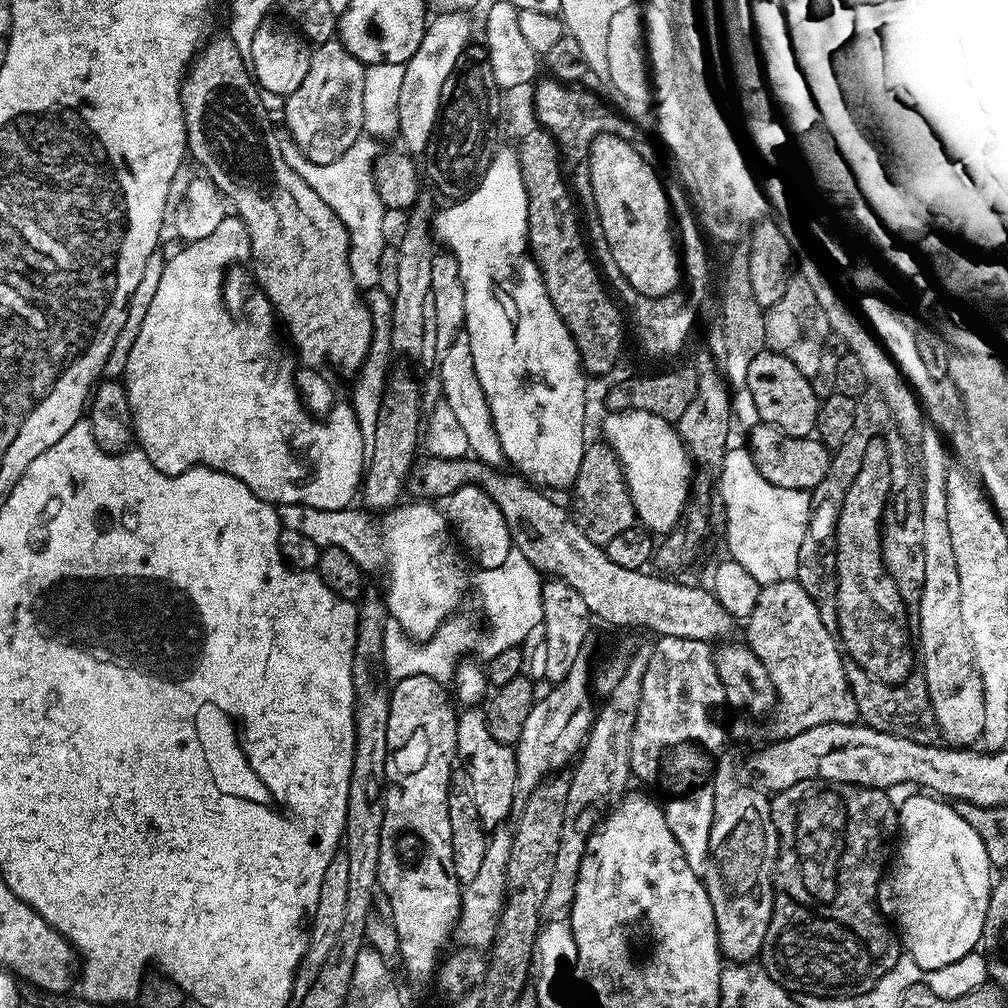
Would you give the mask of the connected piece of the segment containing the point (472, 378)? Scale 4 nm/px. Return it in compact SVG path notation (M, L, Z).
M466 334L456 336L448 349L439 353L438 379L443 403L448 404L450 410L454 410L459 424L462 425L462 431L466 433L469 453L486 465L503 465L504 451L492 425L490 406L486 402L482 382L478 382L478 370L474 370L474 354L470 354L470 338Z

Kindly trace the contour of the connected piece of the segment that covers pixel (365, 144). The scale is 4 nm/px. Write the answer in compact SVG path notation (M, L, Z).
M290 138L280 140L282 158L286 158L286 166L326 202L326 206L334 215L341 219L349 234L350 274L354 278L357 288L367 290L377 287L380 283L378 278L378 266L382 258L382 250L386 246L384 240L384 215L386 209L382 198L378 198L378 190L374 186L372 167L382 148L377 141L371 138L361 138L354 141L346 154L342 154L334 162L329 164L315 164L306 158L298 150L298 146Z

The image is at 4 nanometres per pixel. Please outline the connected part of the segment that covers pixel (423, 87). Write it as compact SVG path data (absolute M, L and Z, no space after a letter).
M442 12L427 21L424 37L414 54L404 65L402 91L398 98L398 140L409 153L423 153L436 128L438 102L442 98L442 82L461 63L464 47L472 36L472 24L462 12Z

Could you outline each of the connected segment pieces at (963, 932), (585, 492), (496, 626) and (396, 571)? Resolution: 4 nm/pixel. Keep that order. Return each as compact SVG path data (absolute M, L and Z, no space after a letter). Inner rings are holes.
M917 794L906 798L906 802L898 810L898 836L900 857L898 857L897 860L895 857L895 859L887 865L886 871L878 886L876 904L880 908L880 913L894 925L895 931L899 935L903 951L907 953L907 955L913 956L921 968L929 972L936 972L940 968L945 968L954 962L958 962L966 954L977 951L979 944L976 943L982 940L984 936L986 910L992 897L992 885L994 883L994 875L992 876L992 872L994 873L994 866L988 861L986 846L982 846L982 838L978 838L978 834L974 834L974 826L970 826L970 822L966 822L966 818L962 818L957 814L955 807L953 807L951 803L945 802L943 799L937 798L932 794ZM912 876L916 876L916 896L912 893Z
M589 443L584 449L582 466L578 466L576 481L570 486L570 511L578 530L582 530L590 542L603 546L610 542L610 538L622 534L622 530L633 527L637 519L630 494L624 487L624 470L620 467L620 460L607 443L599 443Z
M513 548L504 563L494 569L481 569L474 580L478 586L482 608L486 614L490 630L486 640L478 644L479 659L487 662L502 650L517 648L543 623L544 607L541 590L544 585L543 575L526 559L521 551Z
M404 502L395 508L389 508L381 515L384 516L381 520L371 520L368 517L371 515L367 511L359 507L356 509L356 506L339 508L339 510L322 510L305 504L282 504L279 505L278 511L283 527L310 538L310 542L314 542L318 547L338 546L346 550L346 554L350 554L350 558L354 558L354 562L358 562L358 566L365 570L384 568L385 574L388 575L388 593L383 593L382 599L388 615L395 613L408 629L418 634L418 638L423 642L438 630L440 623L459 609L456 607L459 606L468 584L470 588L470 576L468 580L468 568L464 565L466 556L450 531L448 517L439 507L436 509L432 505L435 503L416 503L420 504Z

